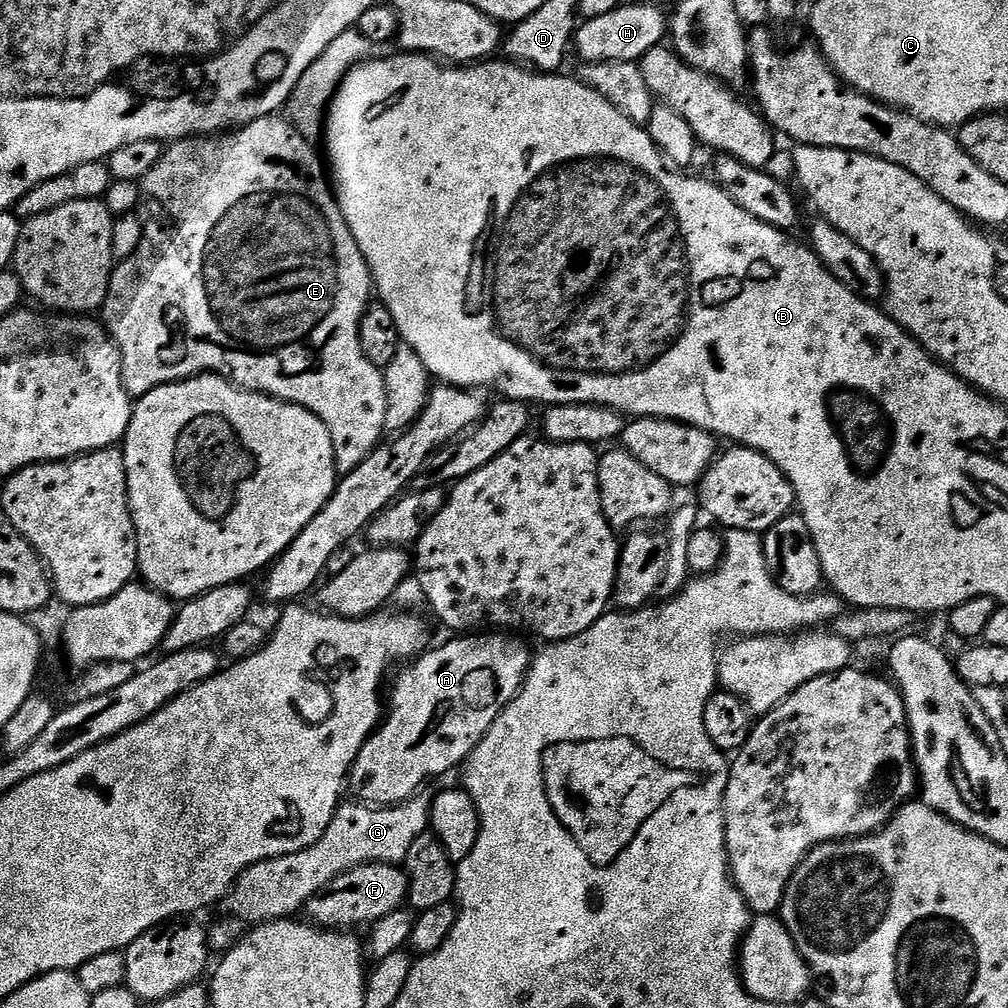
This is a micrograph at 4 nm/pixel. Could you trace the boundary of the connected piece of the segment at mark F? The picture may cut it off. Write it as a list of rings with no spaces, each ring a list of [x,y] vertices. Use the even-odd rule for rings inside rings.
[[[399,863],[359,864],[357,868],[334,878],[306,903],[311,923],[333,930],[356,930],[359,924],[371,926],[391,912],[401,911],[409,899],[409,875]]]

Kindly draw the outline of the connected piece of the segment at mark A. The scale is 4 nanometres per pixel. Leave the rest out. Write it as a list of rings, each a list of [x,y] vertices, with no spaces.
[[[464,634],[452,639],[456,640],[417,656],[397,678],[392,688],[392,709],[387,709],[378,730],[352,764],[350,784],[356,787],[361,801],[372,806],[401,804],[417,795],[427,780],[444,776],[451,768],[459,769],[504,708],[520,693],[530,667],[530,652],[528,656],[527,646],[520,641],[523,639],[508,634]]]

